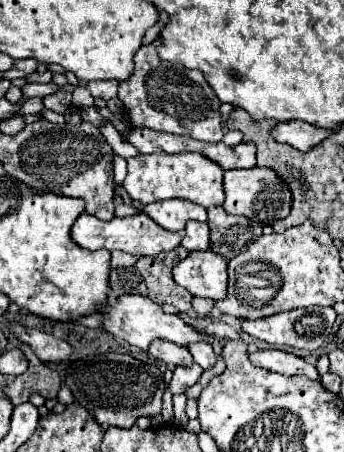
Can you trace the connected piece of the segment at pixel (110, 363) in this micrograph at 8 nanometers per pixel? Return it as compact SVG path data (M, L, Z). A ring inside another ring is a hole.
M109 352L105 358L75 358L69 362L65 384L71 388L75 400L85 406L103 428L129 428L139 416L155 416L161 412L161 396L167 388L163 380L163 364L147 360L145 354Z

